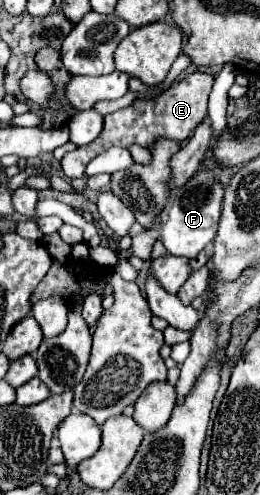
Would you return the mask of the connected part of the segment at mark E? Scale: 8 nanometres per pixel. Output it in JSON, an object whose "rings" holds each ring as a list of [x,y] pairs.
{"rings":[[[187,73],[181,81],[175,81],[165,93],[161,93],[155,99],[135,99],[131,105],[127,105],[125,109],[119,109],[111,115],[105,117],[103,123],[103,131],[101,135],[83,145],[77,147],[75,151],[67,153],[61,159],[61,169],[69,179],[81,179],[85,177],[85,167],[91,159],[95,159],[95,155],[107,151],[109,147],[131,147],[133,143],[151,149],[153,143],[157,139],[171,139],[171,141],[185,141],[195,127],[207,117],[207,97],[211,93],[213,87],[213,77],[209,73]]]}

